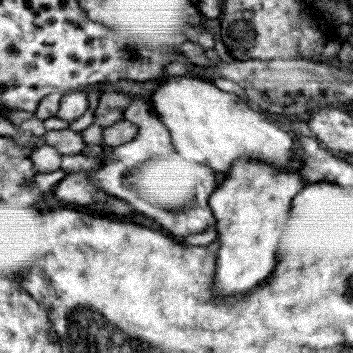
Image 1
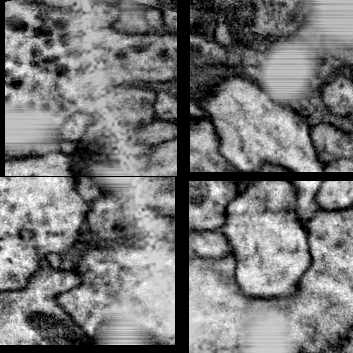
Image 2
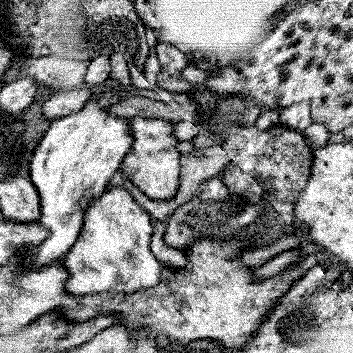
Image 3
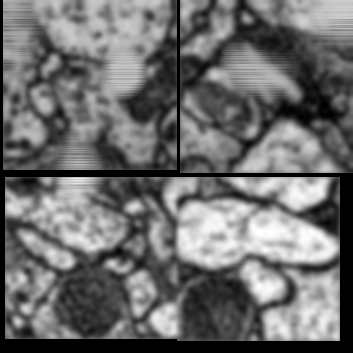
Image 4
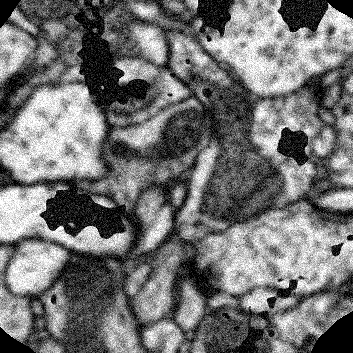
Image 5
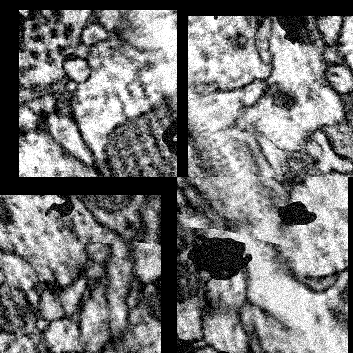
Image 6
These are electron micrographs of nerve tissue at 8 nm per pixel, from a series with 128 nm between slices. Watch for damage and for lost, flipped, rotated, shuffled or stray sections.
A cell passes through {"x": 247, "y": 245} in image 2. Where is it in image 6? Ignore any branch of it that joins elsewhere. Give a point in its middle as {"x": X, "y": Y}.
{"x": 343, "y": 221}

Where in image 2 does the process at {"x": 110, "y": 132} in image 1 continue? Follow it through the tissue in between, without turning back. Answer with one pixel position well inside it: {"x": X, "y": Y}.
{"x": 157, "y": 132}

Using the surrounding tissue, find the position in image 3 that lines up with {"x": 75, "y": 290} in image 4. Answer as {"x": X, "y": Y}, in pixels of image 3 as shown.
{"x": 122, "y": 41}

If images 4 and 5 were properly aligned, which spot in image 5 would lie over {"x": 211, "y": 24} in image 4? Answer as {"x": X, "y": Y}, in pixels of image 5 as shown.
{"x": 182, "y": 27}

